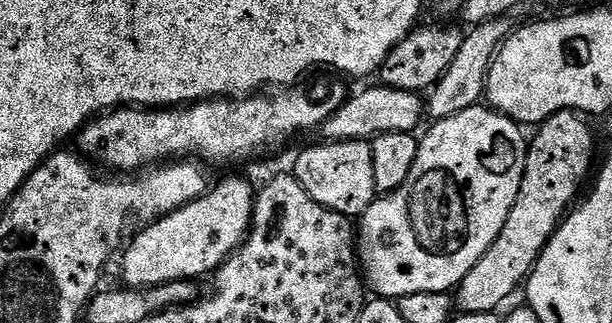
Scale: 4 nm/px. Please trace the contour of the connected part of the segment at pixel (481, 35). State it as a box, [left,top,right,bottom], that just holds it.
[427,17,511,120]

